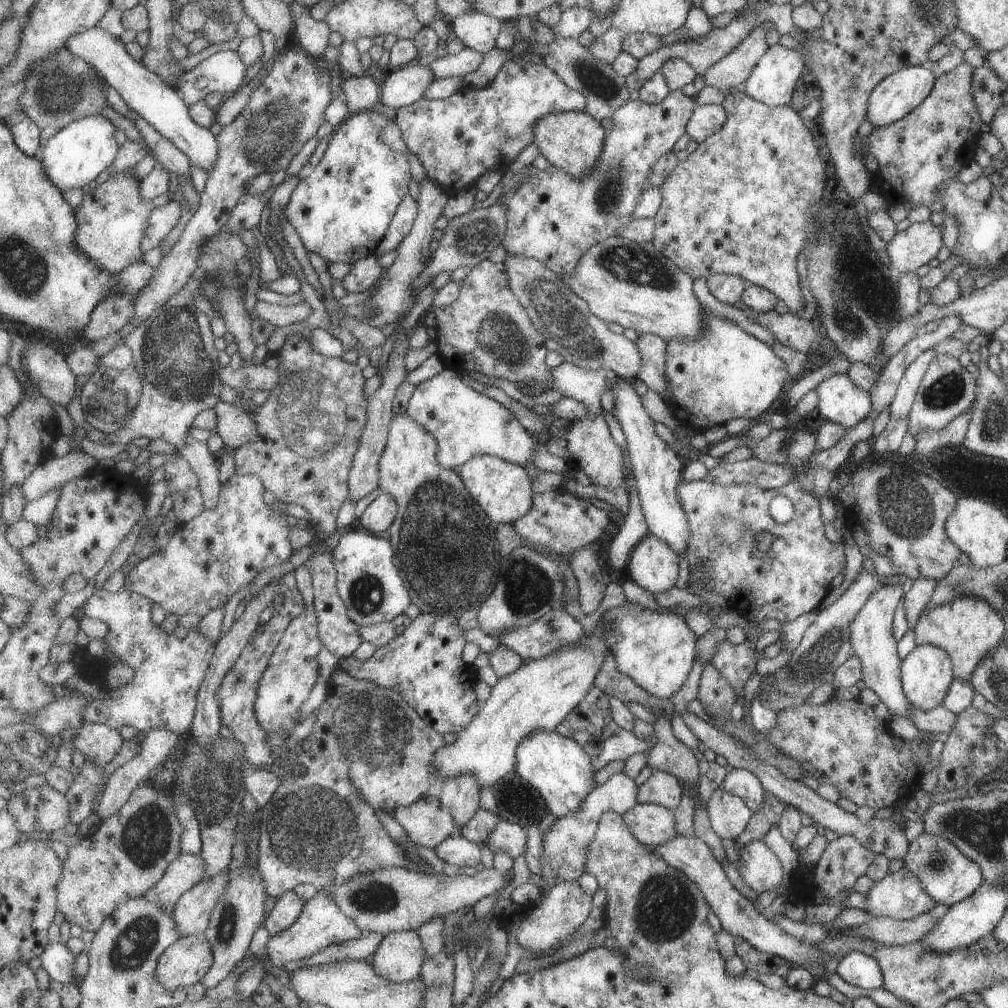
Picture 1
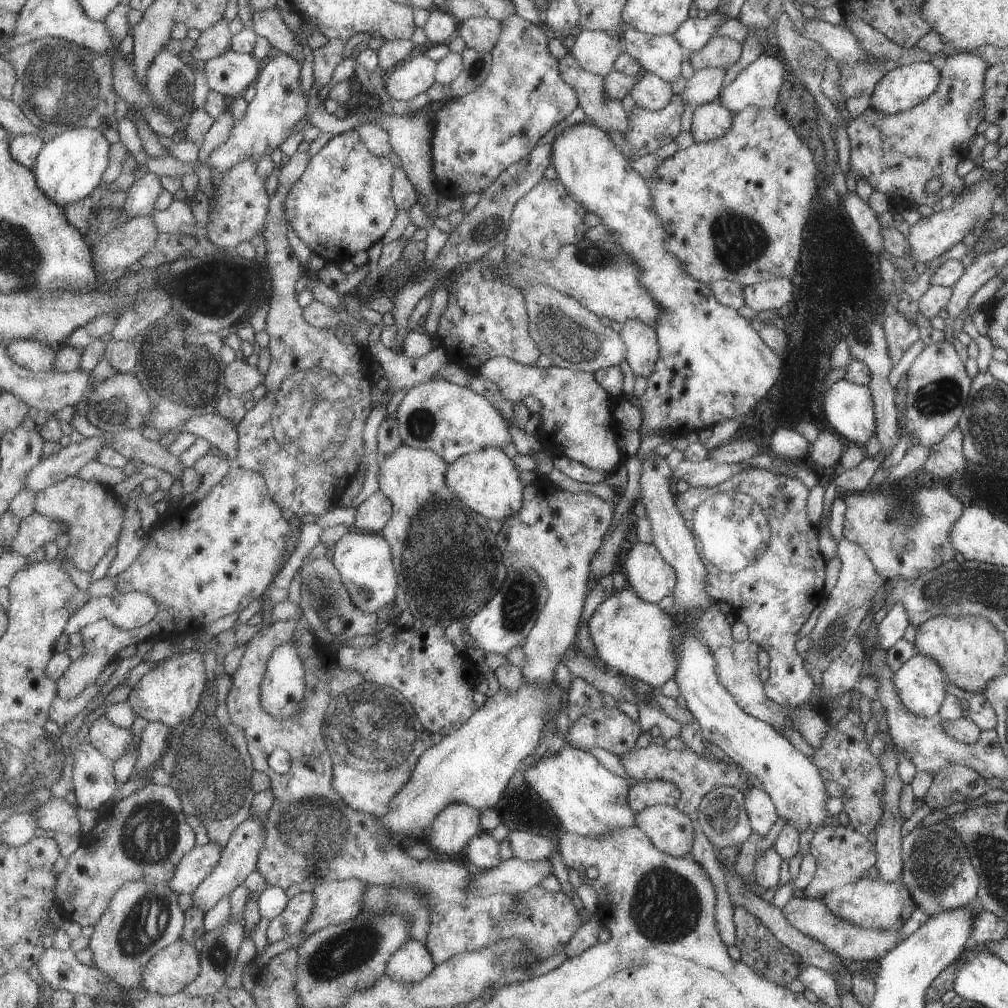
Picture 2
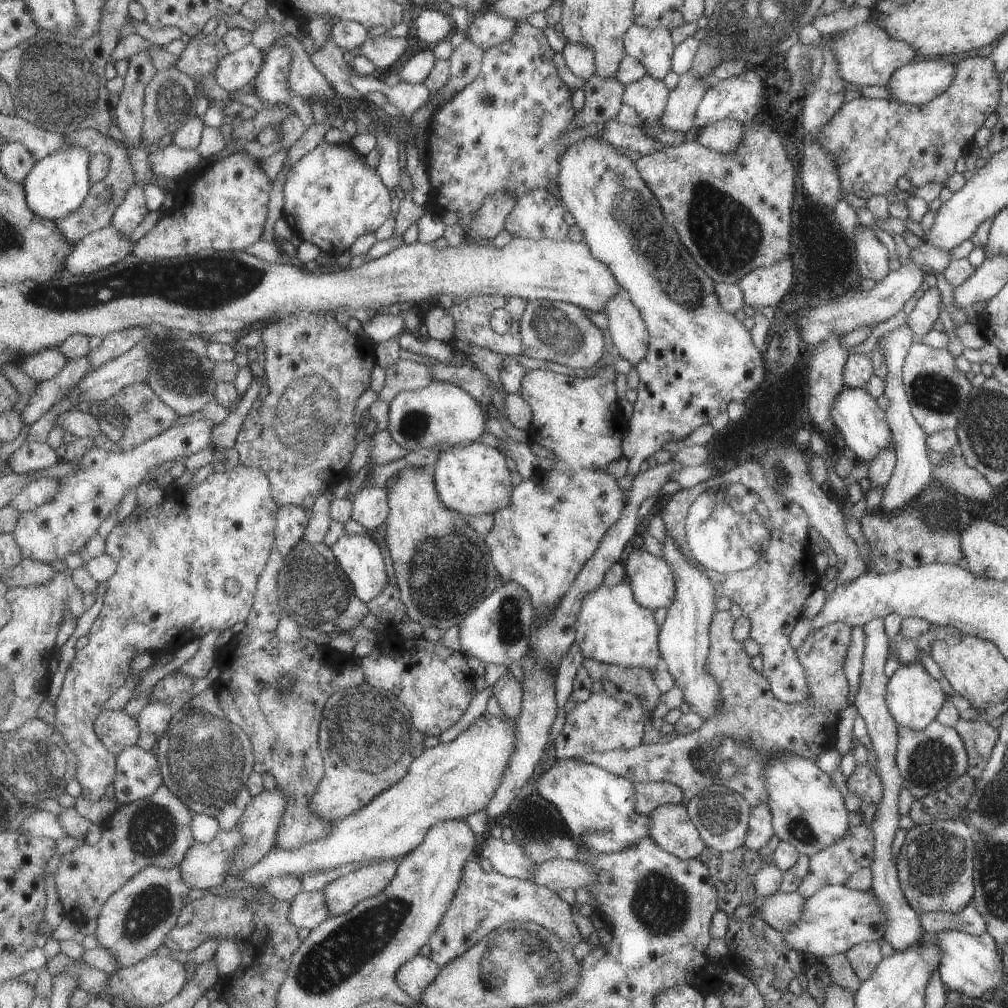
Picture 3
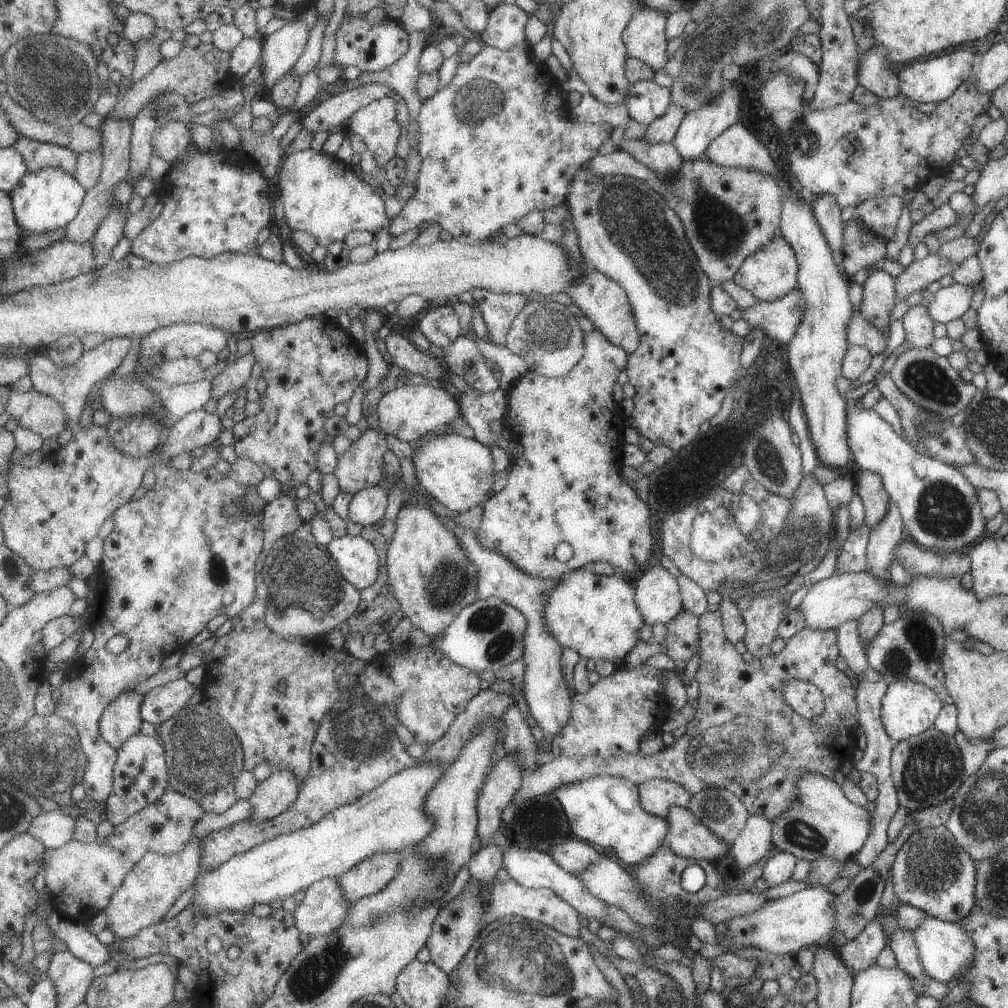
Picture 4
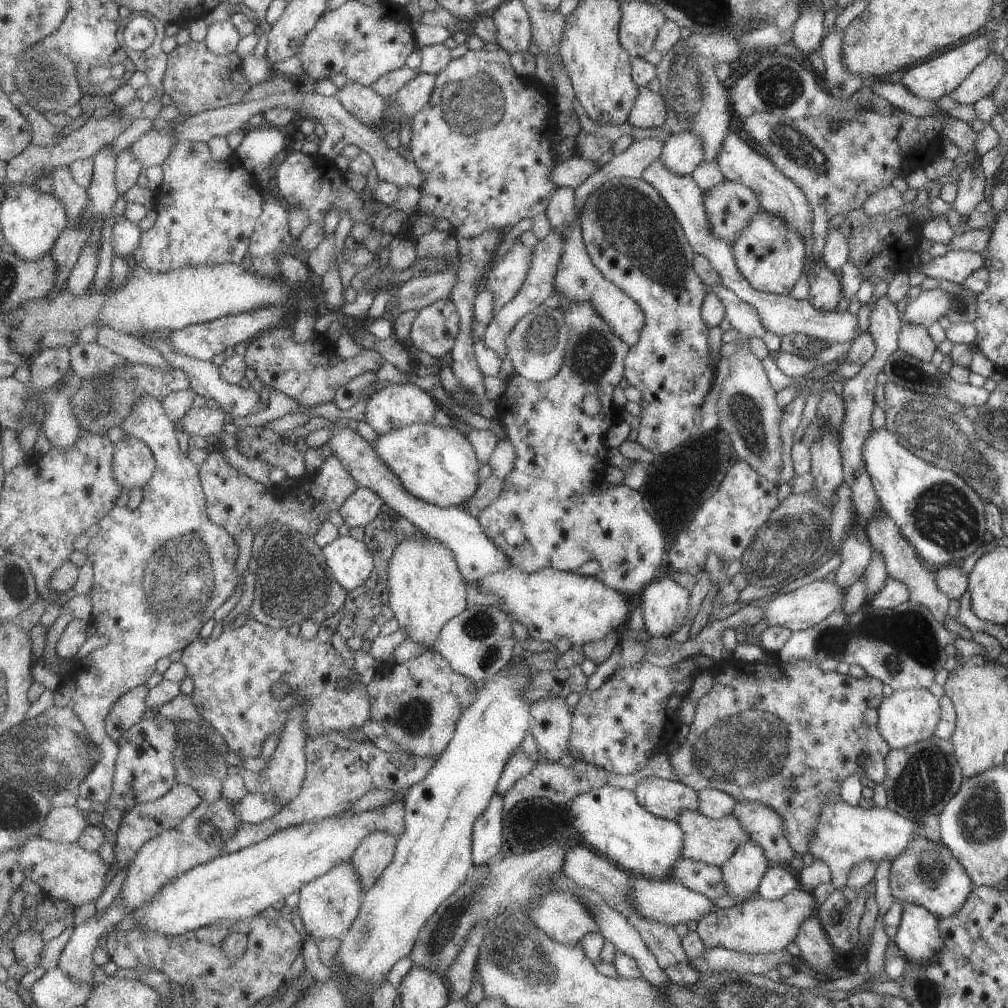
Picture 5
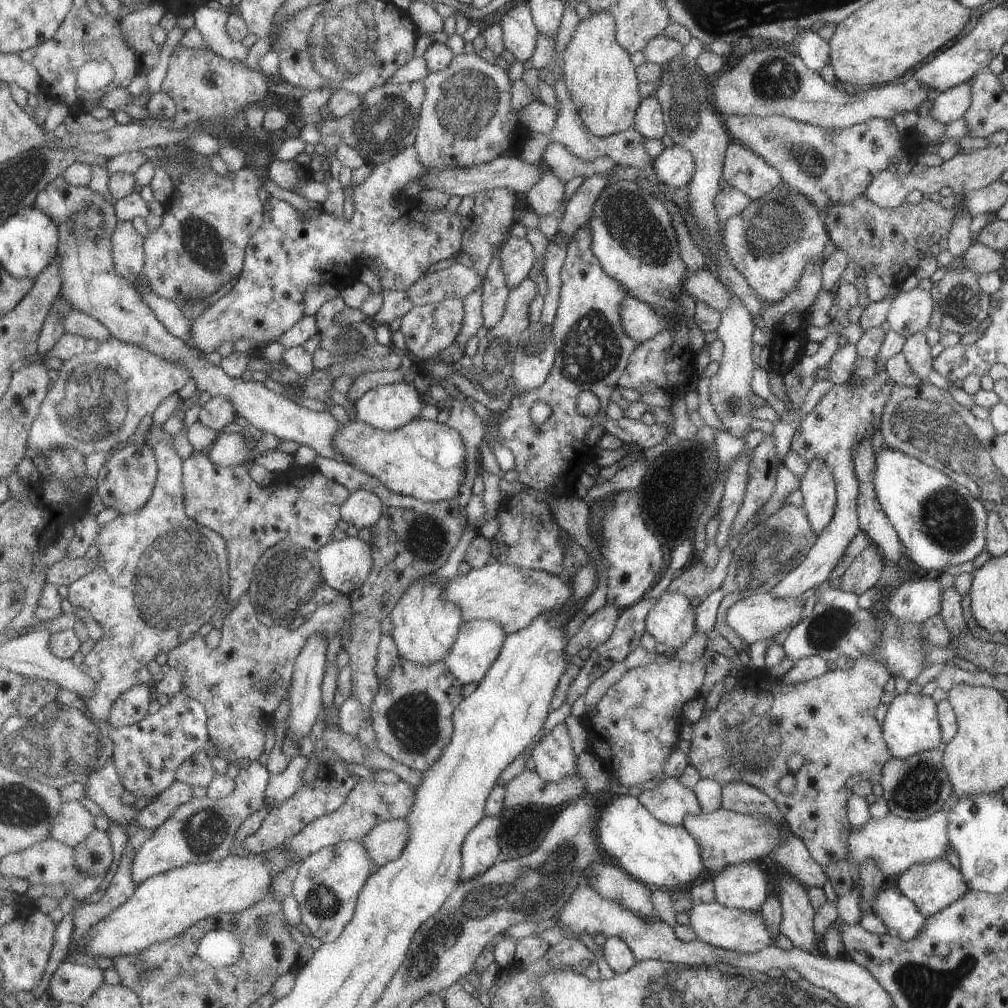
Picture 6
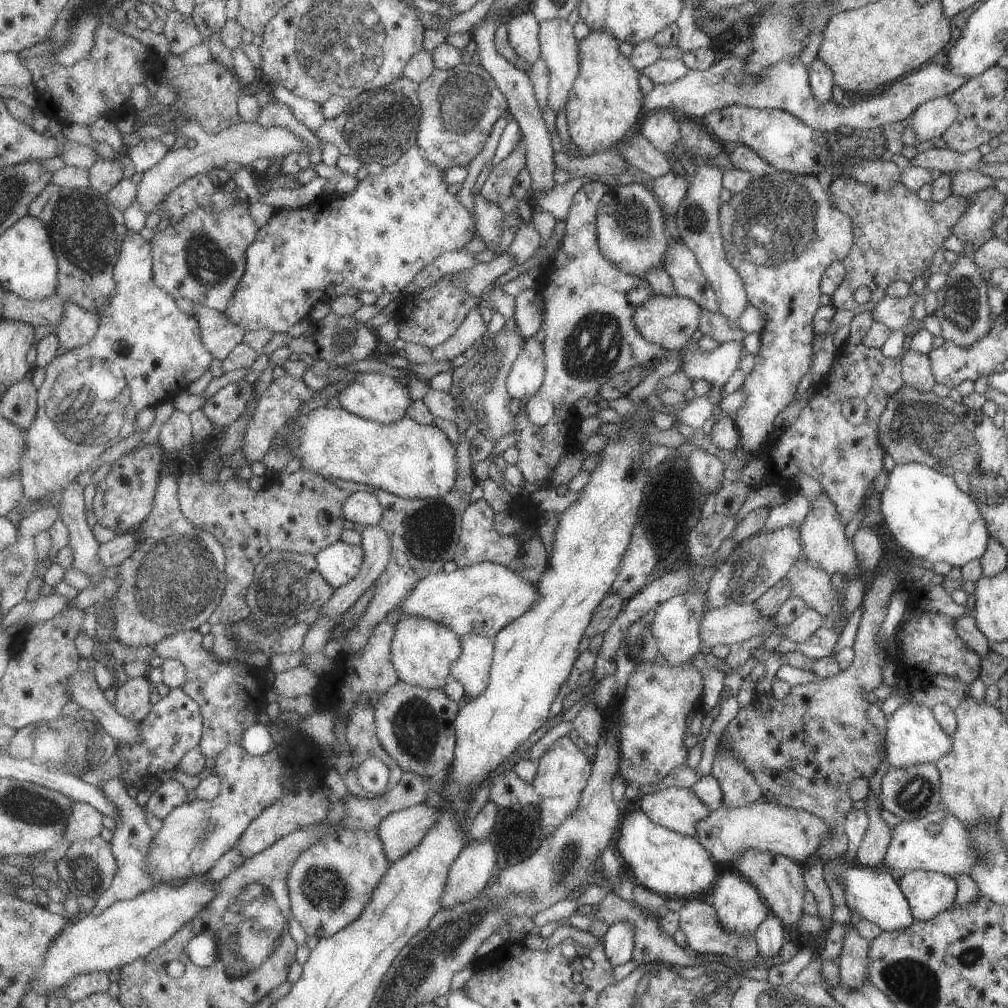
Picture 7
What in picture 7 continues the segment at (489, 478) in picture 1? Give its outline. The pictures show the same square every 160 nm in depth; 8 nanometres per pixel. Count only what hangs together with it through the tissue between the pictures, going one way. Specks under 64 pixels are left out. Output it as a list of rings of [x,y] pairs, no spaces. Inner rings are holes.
[[[343,406],[337,409],[319,407],[307,415],[299,416],[281,445],[289,445],[294,450],[294,458],[304,458],[303,469],[324,476],[327,480],[345,479],[363,483],[406,499],[439,498],[449,494],[455,486],[460,463],[458,447],[455,448],[455,444],[439,426],[418,423],[409,416],[384,425],[349,412]]]

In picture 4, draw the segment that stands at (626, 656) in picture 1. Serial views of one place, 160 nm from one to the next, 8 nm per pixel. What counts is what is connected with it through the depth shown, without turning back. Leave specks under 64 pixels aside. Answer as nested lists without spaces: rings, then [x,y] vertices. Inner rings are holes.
[[[581,568],[571,570],[569,576],[562,575],[559,584],[553,584],[553,592],[549,592],[549,600],[545,602],[544,618],[547,622],[547,630],[557,638],[561,647],[569,647],[574,650],[579,658],[611,660],[613,662],[623,660],[623,656],[637,644],[637,628],[643,624],[643,616],[637,612],[636,602],[633,602],[633,592],[627,580],[619,574],[612,576],[599,576],[599,574],[587,573]]]

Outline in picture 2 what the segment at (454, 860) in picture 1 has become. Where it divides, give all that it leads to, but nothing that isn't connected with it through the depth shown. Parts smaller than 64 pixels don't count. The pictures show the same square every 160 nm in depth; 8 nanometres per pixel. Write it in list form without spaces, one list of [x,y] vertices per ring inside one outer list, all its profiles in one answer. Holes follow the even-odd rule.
[[[481,831],[463,852],[462,859],[476,865],[479,868],[491,869],[501,864],[499,845],[491,832]]]

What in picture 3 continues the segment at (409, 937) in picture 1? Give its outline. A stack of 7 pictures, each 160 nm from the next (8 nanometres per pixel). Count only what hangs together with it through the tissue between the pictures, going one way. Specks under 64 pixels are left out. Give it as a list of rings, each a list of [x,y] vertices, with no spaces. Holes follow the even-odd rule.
[[[417,954],[398,972],[397,983],[400,984],[401,990],[409,994],[409,997],[422,1003],[425,992],[439,978],[441,970],[442,968],[430,957]]]

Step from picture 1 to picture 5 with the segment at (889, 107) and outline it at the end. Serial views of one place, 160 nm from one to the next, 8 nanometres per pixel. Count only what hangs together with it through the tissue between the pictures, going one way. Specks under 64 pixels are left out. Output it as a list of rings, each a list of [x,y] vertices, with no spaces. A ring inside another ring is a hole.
[[[993,28],[983,31],[975,36],[973,40],[967,40],[963,44],[957,44],[955,48],[947,50],[947,52],[941,52],[939,55],[935,55],[928,62],[918,63],[914,68],[909,68],[903,78],[901,78],[900,84],[909,90],[911,94],[918,98],[926,100],[937,101],[944,95],[949,95],[965,78],[967,78],[969,72],[975,69],[975,66],[987,58],[987,51],[989,41],[992,41],[998,31]]]

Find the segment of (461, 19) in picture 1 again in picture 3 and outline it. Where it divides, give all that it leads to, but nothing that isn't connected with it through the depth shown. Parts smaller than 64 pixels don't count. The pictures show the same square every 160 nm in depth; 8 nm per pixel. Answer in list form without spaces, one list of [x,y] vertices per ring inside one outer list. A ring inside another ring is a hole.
[[[485,9],[471,18],[467,38],[475,40],[483,51],[487,51],[489,48],[513,38],[513,34],[517,32],[517,26],[519,26],[517,20],[505,18],[497,12]]]

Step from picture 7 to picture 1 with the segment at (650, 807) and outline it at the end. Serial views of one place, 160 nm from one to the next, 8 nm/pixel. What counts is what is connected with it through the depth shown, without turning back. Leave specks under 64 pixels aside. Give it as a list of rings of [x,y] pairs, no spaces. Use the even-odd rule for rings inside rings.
[[[652,771],[647,780],[637,787],[636,802],[653,803],[672,811],[680,804],[682,793],[681,782],[671,773]]]

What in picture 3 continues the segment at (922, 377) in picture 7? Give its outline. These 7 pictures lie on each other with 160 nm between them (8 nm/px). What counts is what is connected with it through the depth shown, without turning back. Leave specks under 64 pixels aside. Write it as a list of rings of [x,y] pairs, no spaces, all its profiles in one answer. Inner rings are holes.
[[[936,287],[918,293],[907,308],[906,325],[915,339],[923,337],[938,318],[941,296]]]

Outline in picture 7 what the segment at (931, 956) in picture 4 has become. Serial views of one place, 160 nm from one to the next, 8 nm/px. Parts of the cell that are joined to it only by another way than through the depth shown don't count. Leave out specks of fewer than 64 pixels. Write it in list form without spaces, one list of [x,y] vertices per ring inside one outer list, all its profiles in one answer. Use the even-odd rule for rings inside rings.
[[[849,863],[849,866],[843,869],[841,874],[845,885],[846,906],[853,911],[855,919],[867,919],[876,924],[881,931],[891,932],[907,929],[915,921],[912,917],[911,907],[895,880],[883,869],[883,866],[871,868],[857,863]]]

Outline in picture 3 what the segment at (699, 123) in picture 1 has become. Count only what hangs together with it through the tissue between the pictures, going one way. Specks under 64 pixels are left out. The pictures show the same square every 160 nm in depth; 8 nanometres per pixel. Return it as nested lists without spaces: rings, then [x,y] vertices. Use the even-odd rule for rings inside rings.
[[[731,120],[711,122],[698,129],[694,141],[704,148],[723,153],[735,150],[744,134],[742,126]]]

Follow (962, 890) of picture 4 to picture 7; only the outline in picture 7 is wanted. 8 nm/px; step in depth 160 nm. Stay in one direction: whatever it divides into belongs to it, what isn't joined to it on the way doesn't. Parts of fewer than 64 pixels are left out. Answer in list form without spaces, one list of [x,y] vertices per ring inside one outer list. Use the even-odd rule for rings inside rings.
[[[915,869],[899,880],[915,921],[926,921],[953,906],[956,880],[943,873]]]

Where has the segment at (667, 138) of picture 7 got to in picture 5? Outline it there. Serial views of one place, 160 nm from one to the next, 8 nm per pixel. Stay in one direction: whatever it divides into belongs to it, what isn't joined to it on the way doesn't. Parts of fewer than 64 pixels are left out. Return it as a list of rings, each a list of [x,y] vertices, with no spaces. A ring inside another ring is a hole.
[[[642,87],[640,96],[636,98],[636,105],[633,106],[628,116],[627,123],[641,129],[661,128],[666,117],[667,108],[661,96]]]

